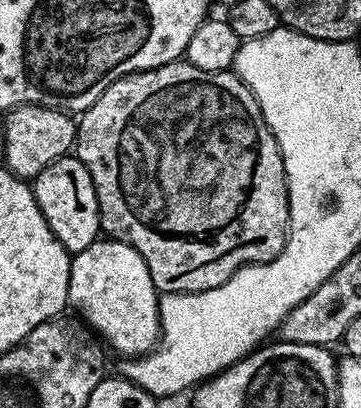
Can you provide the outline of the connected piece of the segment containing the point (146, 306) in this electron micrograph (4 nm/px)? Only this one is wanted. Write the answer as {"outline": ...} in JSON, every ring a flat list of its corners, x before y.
{"outline":[[96,240,92,246,85,248,71,260,69,276,69,292,67,300,70,309,76,310,78,317,108,347,112,346,123,356,142,356,151,353,159,341,159,300,153,280,149,276,149,268,143,257,135,249,124,242,114,240]]}

